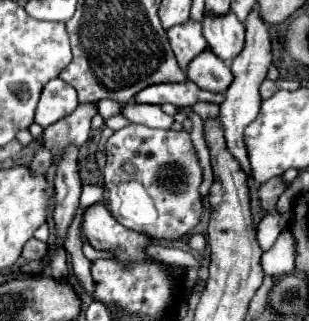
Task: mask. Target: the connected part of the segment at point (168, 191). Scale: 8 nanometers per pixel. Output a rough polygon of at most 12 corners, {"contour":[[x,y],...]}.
{"contour":[[140,124],[106,144],[108,210],[176,242],[200,224],[186,130]]}

